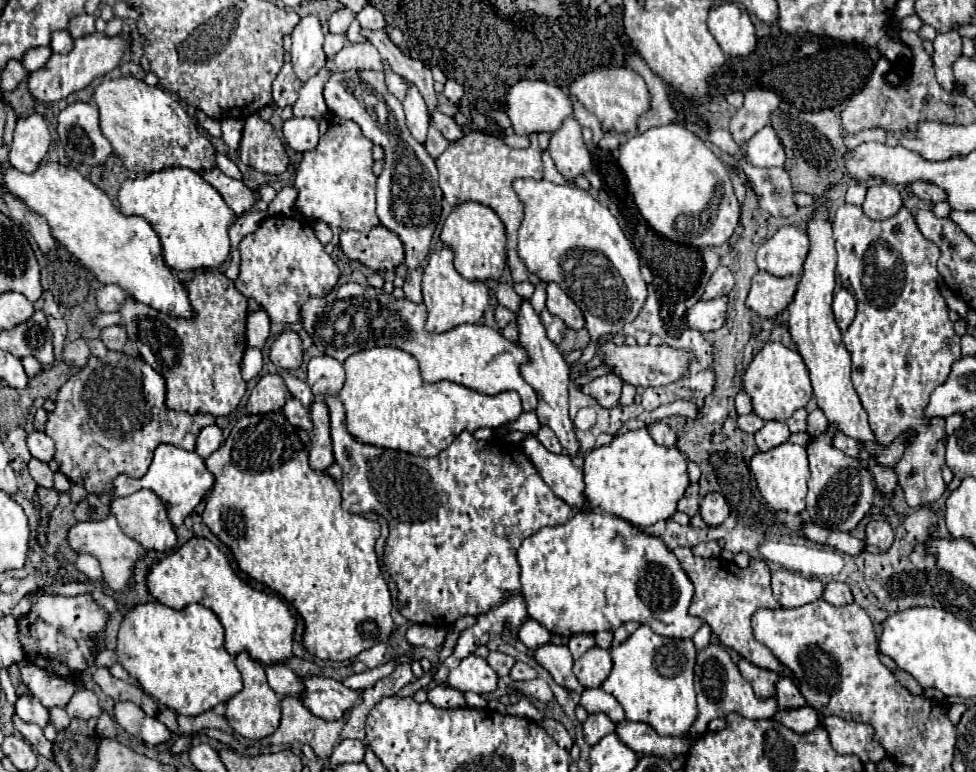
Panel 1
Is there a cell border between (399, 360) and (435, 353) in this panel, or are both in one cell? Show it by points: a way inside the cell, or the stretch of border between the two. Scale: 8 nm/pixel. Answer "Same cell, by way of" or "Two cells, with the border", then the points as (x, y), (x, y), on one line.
Two cells, with the border (375, 348), (394, 347), (412, 354), (419, 362), (422, 378), (430, 383)

